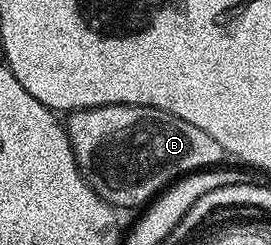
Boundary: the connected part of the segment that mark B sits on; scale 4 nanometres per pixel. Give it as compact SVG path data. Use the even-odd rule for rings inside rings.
M110 104L108 108L89 108L78 113L77 118L68 119L65 127L71 137L71 144L75 147L75 163L79 166L79 171L83 173L83 179L95 189L95 193L106 200L108 204L116 209L135 208L146 205L148 201L163 192L172 181L176 181L179 177L185 176L187 173L198 172L202 169L210 169L212 166L222 165L225 160L225 153L221 142L217 142L217 138L209 138L209 134L205 134L205 130L197 130L197 126L193 126L189 122L185 122L181 118L177 118L168 112L162 112L156 108L145 108L133 104Z

